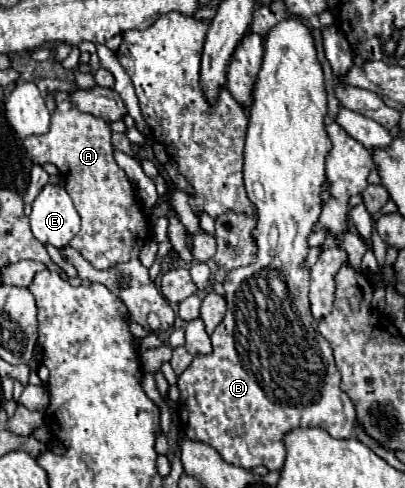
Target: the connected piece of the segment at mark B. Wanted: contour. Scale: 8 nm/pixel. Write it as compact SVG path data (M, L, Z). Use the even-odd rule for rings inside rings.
M284 19L280 21L270 35L264 39L264 61L262 69L258 73L256 85L254 85L254 103L250 107L250 121L248 121L248 137L246 137L246 149L244 149L244 185L248 199L256 207L256 227L254 227L254 243L256 243L256 261L228 271L224 279L224 289L226 289L226 315L222 323L216 327L216 331L210 335L212 339L212 353L208 355L196 355L190 367L182 373L182 393L180 393L180 421L184 427L184 433L192 441L202 441L210 447L214 447L226 463L232 463L236 467L252 469L258 465L268 467L270 471L276 471L282 467L286 458L286 449L282 441L282 435L290 431L292 427L320 427L328 431L334 439L350 439L354 437L354 421L356 421L356 411L348 395L340 389L340 371L334 363L332 357L332 347L330 343L318 333L318 321L314 321L314 315L310 313L310 301L308 301L308 291L310 291L310 271L304 267L306 265L306 255L310 251L308 247L308 237L312 235L312 229L320 217L322 211L322 189L326 183L326 157L332 149L332 143L326 135L324 129L324 115L326 115L326 91L324 91L324 77L322 77L322 67L316 59L316 49L310 31L296 19Z

